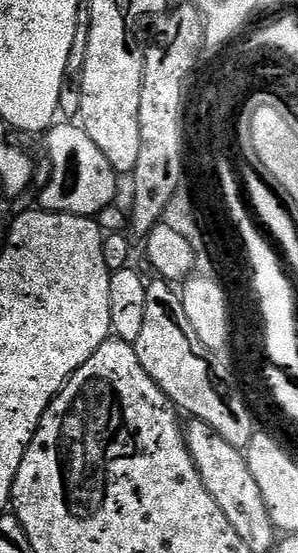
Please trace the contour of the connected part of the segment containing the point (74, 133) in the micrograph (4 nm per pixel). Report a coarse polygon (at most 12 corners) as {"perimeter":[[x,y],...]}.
{"perimeter":[[52,124],[49,213],[94,218],[120,174],[78,124]]}

